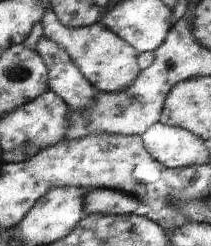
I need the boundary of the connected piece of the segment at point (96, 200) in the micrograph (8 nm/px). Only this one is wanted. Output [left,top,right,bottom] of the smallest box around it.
[84,188,143,216]

